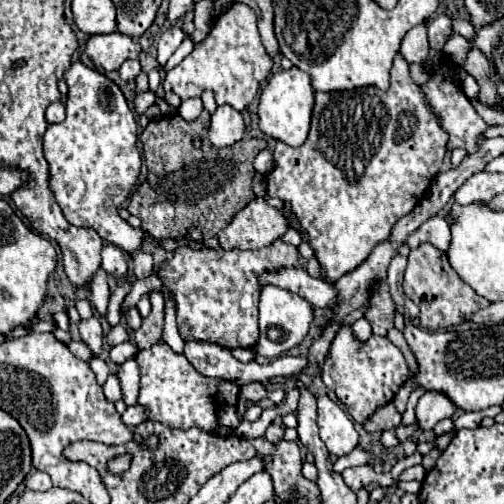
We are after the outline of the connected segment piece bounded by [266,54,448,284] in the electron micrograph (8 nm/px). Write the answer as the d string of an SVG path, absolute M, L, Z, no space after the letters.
M398 54L392 64L392 84L388 92L374 86L344 90L344 92L316 92L312 112L312 128L308 140L292 148L284 142L276 144L276 168L266 174L268 196L288 202L310 236L310 246L320 260L326 280L334 284L342 274L354 270L370 256L372 248L390 234L390 228L424 198L432 178L440 172L446 156L448 132L442 128L438 116L430 110L424 90L412 82L410 68Z

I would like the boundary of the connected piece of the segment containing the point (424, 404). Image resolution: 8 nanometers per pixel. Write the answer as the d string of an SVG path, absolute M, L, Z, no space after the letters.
M426 392L420 400L418 400L418 408L416 408L416 418L422 430L432 430L436 426L436 422L440 422L442 418L450 418L456 412L456 404L442 392Z

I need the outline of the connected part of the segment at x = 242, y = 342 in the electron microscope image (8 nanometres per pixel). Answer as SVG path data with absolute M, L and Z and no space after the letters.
M276 240L266 248L260 250L224 250L224 248L208 248L202 246L198 250L190 246L182 246L174 252L172 260L166 260L164 264L164 284L168 286L174 302L176 302L176 322L178 332L184 342L202 340L202 342L214 342L226 348L254 348L258 344L258 298L262 292L260 276L264 272L280 272L284 268L306 268L306 258L298 252L296 246L286 244L284 240Z

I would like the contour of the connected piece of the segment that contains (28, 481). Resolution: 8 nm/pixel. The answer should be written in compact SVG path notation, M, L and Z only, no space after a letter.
M32 470L26 478L24 478L24 486L28 490L40 490L40 492L46 492L52 488L52 482L50 482L50 476L46 472L40 472L40 470Z

